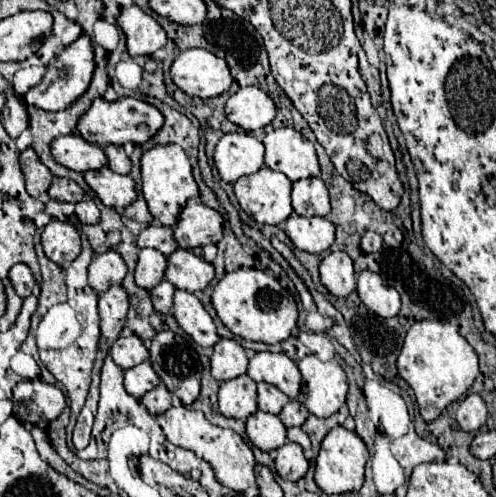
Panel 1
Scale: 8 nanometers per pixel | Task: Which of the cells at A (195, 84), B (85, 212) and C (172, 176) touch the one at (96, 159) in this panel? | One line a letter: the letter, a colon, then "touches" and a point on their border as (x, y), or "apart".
A: apart
B: apart
C: apart

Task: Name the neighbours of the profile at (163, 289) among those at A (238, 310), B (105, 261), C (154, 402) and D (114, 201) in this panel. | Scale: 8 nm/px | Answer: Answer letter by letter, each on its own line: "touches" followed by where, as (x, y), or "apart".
A: apart
B: apart
C: apart
D: apart

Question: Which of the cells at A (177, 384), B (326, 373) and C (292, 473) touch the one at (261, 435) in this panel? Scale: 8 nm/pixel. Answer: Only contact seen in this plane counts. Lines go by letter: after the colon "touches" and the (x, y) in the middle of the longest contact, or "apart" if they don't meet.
A: apart
B: apart
C: touches (280, 447)

